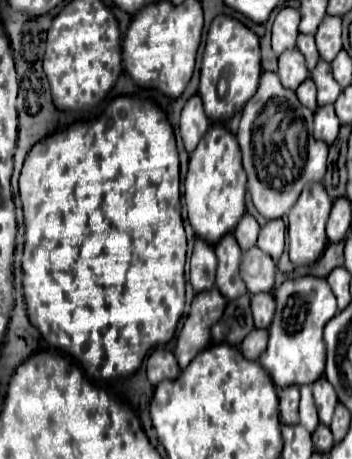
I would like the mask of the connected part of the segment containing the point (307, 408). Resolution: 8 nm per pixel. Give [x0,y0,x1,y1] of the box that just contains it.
[300,386,318,432]

